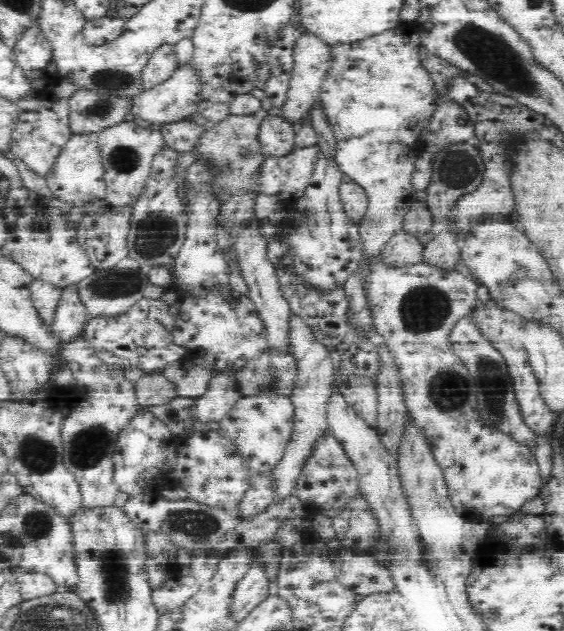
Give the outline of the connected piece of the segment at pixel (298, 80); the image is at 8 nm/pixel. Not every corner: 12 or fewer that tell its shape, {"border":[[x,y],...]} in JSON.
{"border":[[299,38],[282,116],[296,128],[319,103],[330,48]]}

